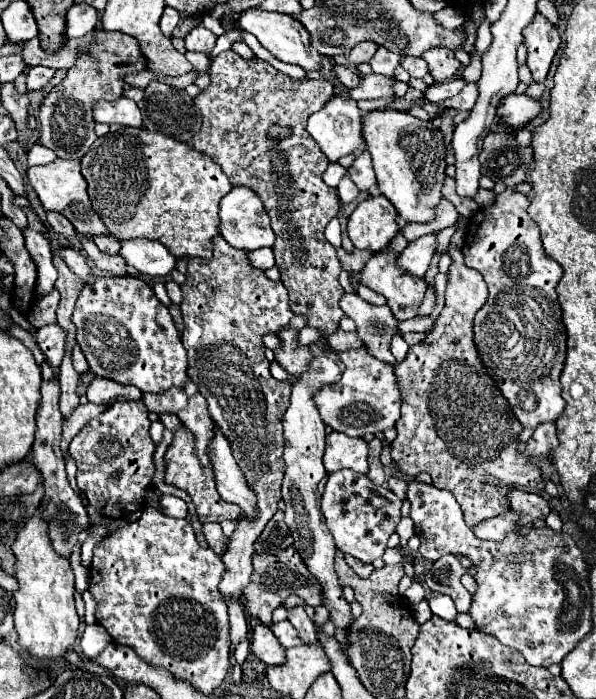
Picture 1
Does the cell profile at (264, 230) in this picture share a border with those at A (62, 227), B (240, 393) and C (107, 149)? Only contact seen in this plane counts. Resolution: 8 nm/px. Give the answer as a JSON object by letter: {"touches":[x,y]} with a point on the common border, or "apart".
{"A":"apart","B":{"touches":[232,245]},"C":{"touches":[218,209]}}

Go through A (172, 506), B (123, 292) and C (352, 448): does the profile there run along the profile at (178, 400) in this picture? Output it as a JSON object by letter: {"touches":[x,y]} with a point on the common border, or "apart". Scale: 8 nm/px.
{"A":"apart","B":{"touches":[164,392]},"C":"apart"}

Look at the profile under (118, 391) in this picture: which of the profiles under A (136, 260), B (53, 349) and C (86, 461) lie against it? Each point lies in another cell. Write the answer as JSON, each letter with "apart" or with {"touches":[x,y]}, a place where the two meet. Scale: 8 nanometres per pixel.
{"A":"apart","B":"apart","C":{"touches":[123,400]}}

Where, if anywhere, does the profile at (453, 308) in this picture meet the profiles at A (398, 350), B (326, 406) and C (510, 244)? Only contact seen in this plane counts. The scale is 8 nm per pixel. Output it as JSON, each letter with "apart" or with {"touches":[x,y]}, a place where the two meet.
{"A":{"touches":[405,356]},"B":{"touches":[400,395]},"C":{"touches":[475,345]}}

